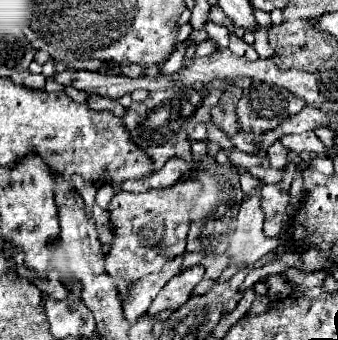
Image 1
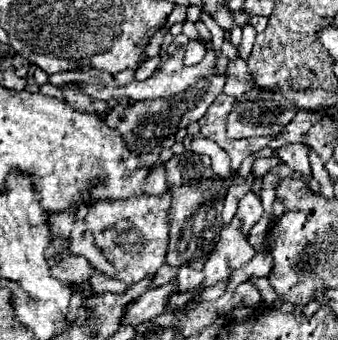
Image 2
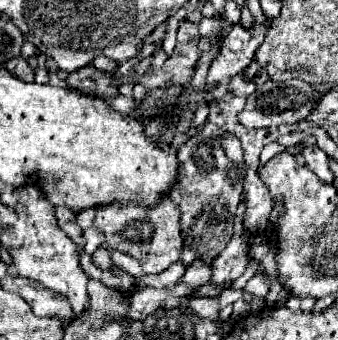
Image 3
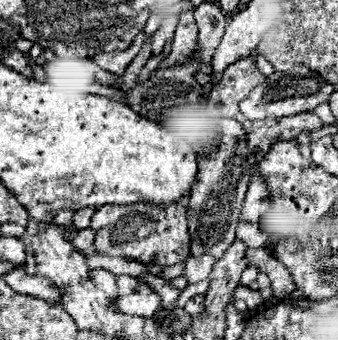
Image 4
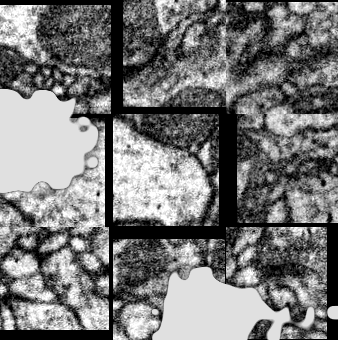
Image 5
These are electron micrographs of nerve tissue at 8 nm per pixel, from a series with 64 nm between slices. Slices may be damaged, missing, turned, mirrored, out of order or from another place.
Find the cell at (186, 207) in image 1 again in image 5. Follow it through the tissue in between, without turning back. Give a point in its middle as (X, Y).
(146, 267)

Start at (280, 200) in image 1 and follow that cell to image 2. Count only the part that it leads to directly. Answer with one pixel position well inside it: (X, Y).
(249, 209)

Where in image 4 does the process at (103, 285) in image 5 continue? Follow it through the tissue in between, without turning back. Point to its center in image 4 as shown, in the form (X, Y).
(105, 280)

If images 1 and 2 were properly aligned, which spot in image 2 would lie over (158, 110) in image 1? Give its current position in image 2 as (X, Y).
(144, 118)

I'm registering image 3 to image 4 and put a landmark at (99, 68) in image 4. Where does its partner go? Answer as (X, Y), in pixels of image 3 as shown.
(96, 71)

